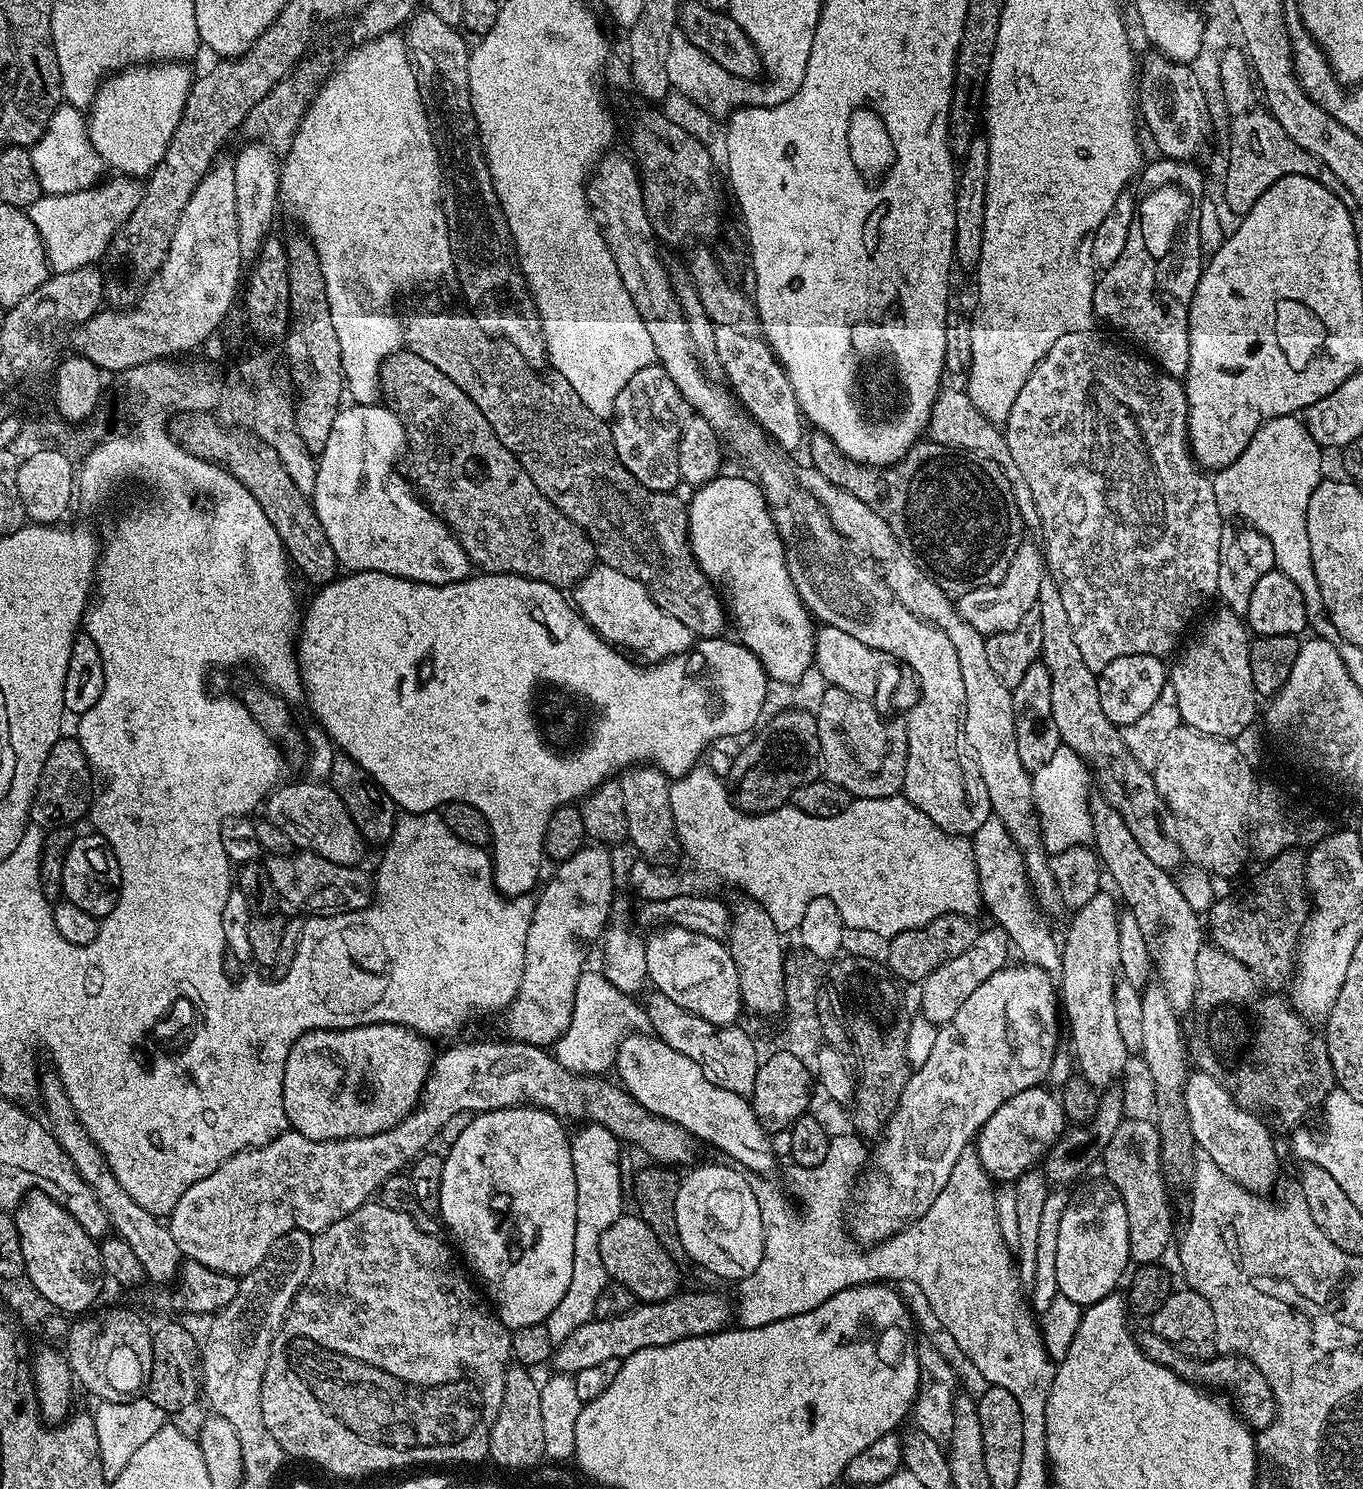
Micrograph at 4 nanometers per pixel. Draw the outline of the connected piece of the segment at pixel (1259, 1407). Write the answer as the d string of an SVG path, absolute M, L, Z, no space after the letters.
M1144 1330L1142 1334L1139 1333L1138 1343L1142 1354L1146 1354L1146 1358L1158 1362L1158 1366L1166 1366L1186 1382L1205 1390L1225 1388L1232 1395L1230 1400L1240 1419L1249 1428L1259 1430L1270 1426L1276 1421L1274 1390L1270 1390L1270 1382L1266 1382L1266 1377L1262 1375L1262 1370L1258 1370L1258 1366L1254 1366L1254 1362L1250 1362L1250 1358L1235 1354L1217 1354L1203 1360L1183 1352L1178 1346L1174 1346L1174 1342L1166 1342L1166 1338L1162 1338L1150 1330Z

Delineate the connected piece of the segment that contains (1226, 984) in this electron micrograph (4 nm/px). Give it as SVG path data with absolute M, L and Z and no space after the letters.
M1202 946L1198 950L1198 962L1196 963L1196 997L1190 1009L1190 1017L1192 1016L1192 1040L1190 1036L1190 1056L1194 1061L1195 1067L1201 1072L1210 1074L1210 1078L1214 1078L1221 1084L1240 1103L1240 1105L1249 1110L1260 1110L1258 1108L1269 1108L1272 1112L1280 1115L1280 1120L1284 1124L1296 1124L1311 1108L1316 1109L1323 1103L1330 1093L1337 1087L1336 1075L1332 1069L1330 1062L1330 1054L1328 1053L1328 1043L1325 1042L1323 1035L1318 1031L1315 1032L1313 1025L1305 1020L1303 1016L1297 1014L1295 1008L1287 999L1284 1000L1280 996L1275 996L1272 992L1263 992L1261 981L1246 966L1242 966L1242 962L1238 962L1236 958L1230 958L1230 954L1226 954L1220 948L1215 946Z

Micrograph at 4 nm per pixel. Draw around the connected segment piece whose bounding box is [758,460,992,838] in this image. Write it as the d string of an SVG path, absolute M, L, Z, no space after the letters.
M768 460L760 468L758 483L760 489L764 491L768 510L772 513L772 521L776 523L780 539L784 542L784 550L788 557L788 573L805 608L821 625L837 627L851 637L858 638L858 641L864 642L866 646L888 653L893 661L899 662L908 672L910 670L916 675L916 680L924 691L924 696L918 697L916 705L908 712L908 729L906 729L908 765L902 794L914 807L922 810L922 814L931 818L943 832L948 832L952 836L971 837L973 835L971 832L976 832L983 824L985 827L989 823L992 807L986 794L986 786L980 783L971 771L968 773L960 761L966 690L962 686L958 653L954 651L950 638L946 638L942 630L910 614L910 610L906 610L902 602L895 600L875 567L863 568L860 564L852 564L854 552L848 541L830 522L822 505L796 481L791 471L787 472L782 465Z

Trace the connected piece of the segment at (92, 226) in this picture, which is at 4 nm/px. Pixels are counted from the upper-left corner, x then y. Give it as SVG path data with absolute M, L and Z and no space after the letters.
M136 178L116 179L120 180L105 179L74 194L44 194L26 209L30 222L38 230L44 244L44 255L53 273L95 265L96 259L109 251L113 238L130 218L130 214L134 214L134 206L138 206L140 201L141 181Z

